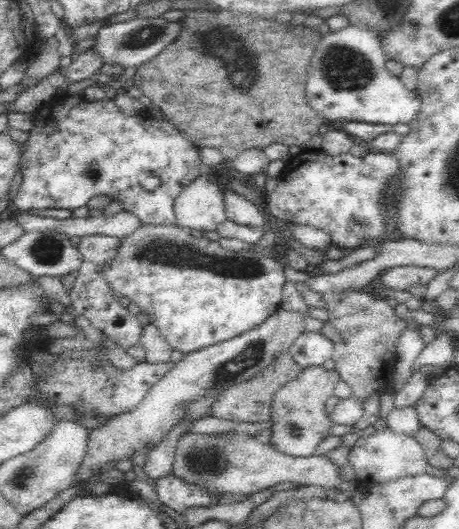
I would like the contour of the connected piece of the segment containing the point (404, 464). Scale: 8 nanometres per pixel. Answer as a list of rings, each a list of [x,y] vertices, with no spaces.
[[[389,428],[377,430],[373,435],[359,438],[349,449],[348,462],[355,470],[355,479],[360,483],[387,483],[402,477],[423,473],[435,475],[433,468],[425,460],[425,450],[415,438],[391,432]]]

